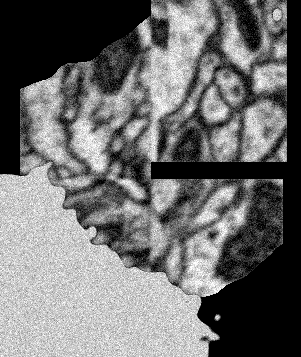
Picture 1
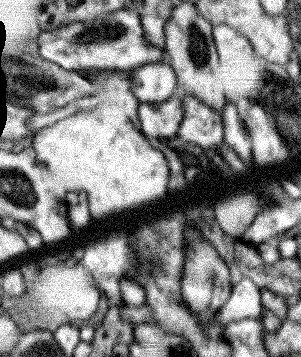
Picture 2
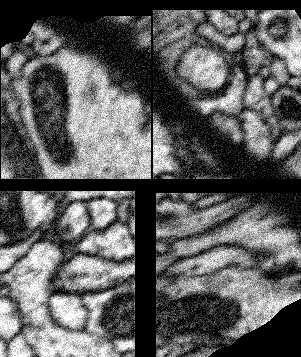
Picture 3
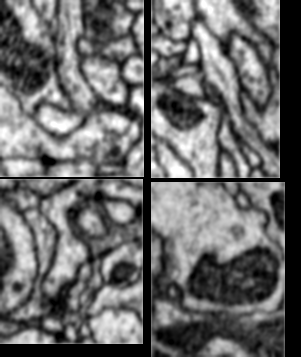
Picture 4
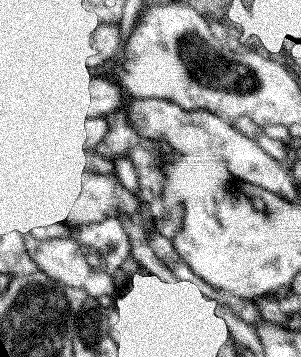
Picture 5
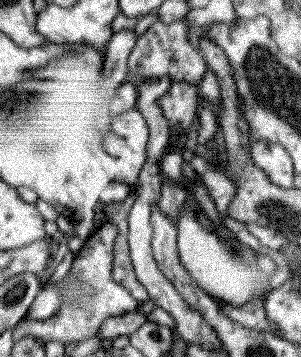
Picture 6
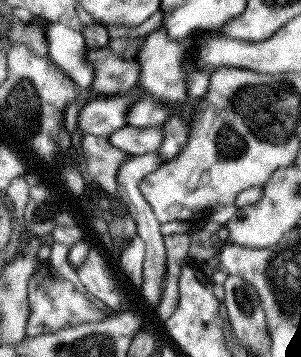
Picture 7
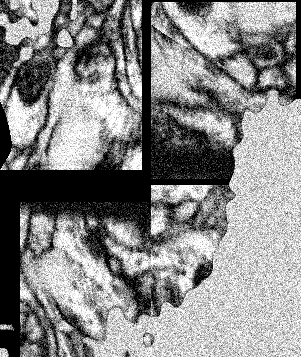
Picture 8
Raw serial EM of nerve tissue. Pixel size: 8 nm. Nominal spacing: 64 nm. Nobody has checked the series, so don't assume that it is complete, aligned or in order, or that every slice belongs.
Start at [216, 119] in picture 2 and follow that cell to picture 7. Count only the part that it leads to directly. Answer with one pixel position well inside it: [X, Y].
[99, 117]

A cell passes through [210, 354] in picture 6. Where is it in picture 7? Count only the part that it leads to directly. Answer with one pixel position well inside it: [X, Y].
[144, 345]

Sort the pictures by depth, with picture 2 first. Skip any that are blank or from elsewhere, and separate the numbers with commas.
2, 1, 3, 4, 6, 7, 8, 5

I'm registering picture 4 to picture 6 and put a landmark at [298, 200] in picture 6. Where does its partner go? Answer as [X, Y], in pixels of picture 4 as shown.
[155, 119]

